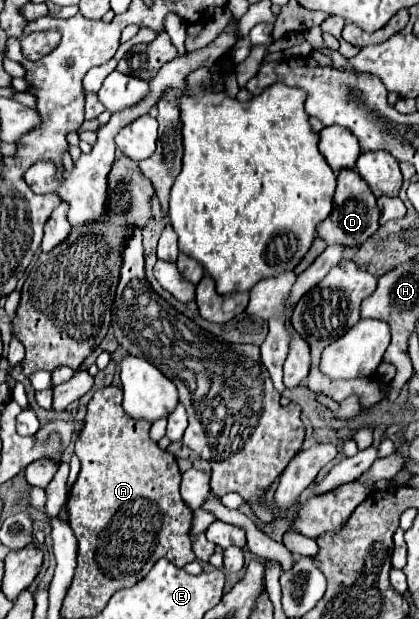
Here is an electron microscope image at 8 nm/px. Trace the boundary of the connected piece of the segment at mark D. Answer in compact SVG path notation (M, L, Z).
M342 169L338 173L338 185L334 193L334 209L332 213L318 225L316 235L326 241L326 245L344 245L344 247L356 247L362 245L374 231L378 229L378 217L380 211L376 207L376 197L372 195L368 183L354 171L354 169Z

